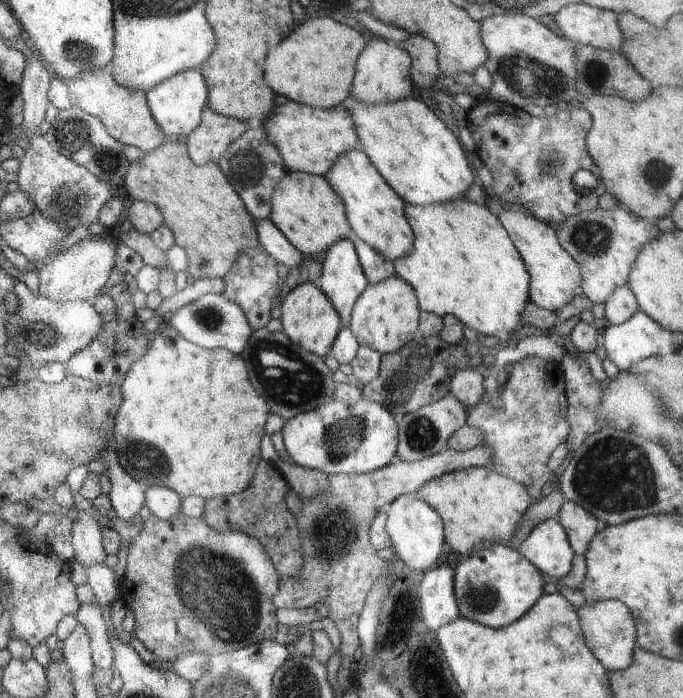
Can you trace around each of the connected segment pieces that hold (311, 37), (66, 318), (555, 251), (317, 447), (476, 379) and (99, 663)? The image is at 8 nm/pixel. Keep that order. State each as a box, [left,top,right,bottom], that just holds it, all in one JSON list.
[[264,12,367,109],[4,280,103,367],[497,209,580,314],[281,398,398,475],[450,367,486,410],[76,604,113,674]]

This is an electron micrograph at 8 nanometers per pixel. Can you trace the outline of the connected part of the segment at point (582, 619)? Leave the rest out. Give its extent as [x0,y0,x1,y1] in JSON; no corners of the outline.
[577,599,637,670]

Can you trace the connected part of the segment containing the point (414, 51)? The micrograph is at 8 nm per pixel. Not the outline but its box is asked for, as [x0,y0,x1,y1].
[398,34,442,90]

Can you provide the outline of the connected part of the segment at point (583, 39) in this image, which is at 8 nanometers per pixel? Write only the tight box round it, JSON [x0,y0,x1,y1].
[556,4,622,50]

